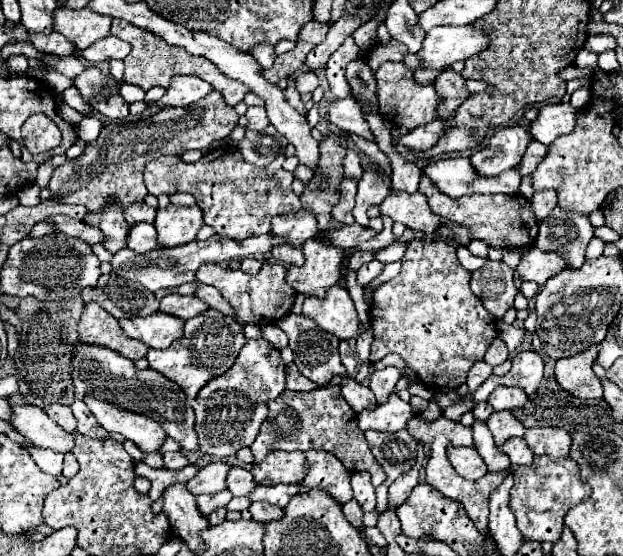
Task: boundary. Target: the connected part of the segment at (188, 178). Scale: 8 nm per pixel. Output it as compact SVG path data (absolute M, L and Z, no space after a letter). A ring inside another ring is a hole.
M220 145L208 151L196 163L184 163L180 157L158 157L144 169L144 183L152 195L172 195L184 191L196 197L196 203L204 211L204 223L210 225L216 235L244 241L254 235L270 233L272 217L286 215L288 211L302 209L298 195L292 191L294 173L284 169L266 173L266 169L250 165L242 159L240 151L232 145Z

